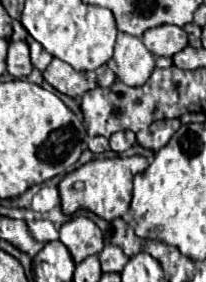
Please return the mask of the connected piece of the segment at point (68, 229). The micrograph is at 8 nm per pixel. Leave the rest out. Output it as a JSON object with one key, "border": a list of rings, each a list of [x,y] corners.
{"border":[[[71,217],[59,229],[59,241],[69,249],[75,263],[81,263],[89,255],[101,253],[105,247],[101,229],[89,217]]]}

